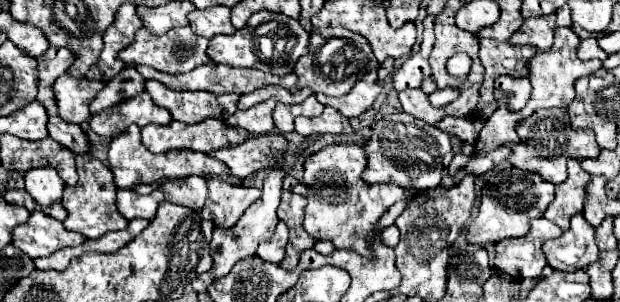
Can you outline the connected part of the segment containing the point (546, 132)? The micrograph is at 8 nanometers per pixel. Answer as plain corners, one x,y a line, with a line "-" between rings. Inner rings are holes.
560,107
534,111
528,119
520,121
520,127
516,127
516,133
520,135
520,143
516,143
516,147
500,147
496,151
500,161
508,161
510,165
514,165
522,171
536,171
554,185
564,183
568,159
586,159
586,157
592,159
600,153
600,147
596,143
596,137
592,135
592,131
572,129
568,123
566,111
-
536,131
540,131
540,137
534,135
-
570,139
582,139
582,145
574,145

